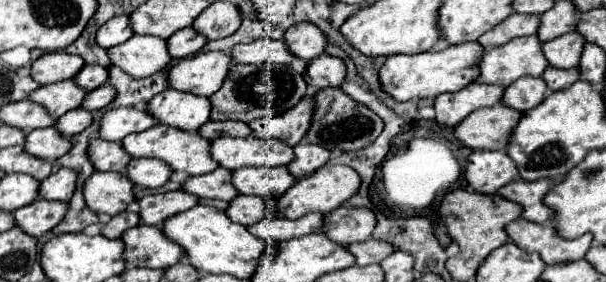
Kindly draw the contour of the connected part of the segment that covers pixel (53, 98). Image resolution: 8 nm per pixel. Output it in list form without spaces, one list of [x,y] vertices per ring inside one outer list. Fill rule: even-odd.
[[[67,79],[67,81],[59,81],[59,83],[53,83],[53,85],[39,87],[39,89],[31,91],[31,97],[27,97],[27,99],[45,107],[45,111],[51,113],[51,117],[57,119],[63,113],[77,109],[79,103],[83,101],[85,93],[87,93],[85,89],[77,87],[71,79]]]

